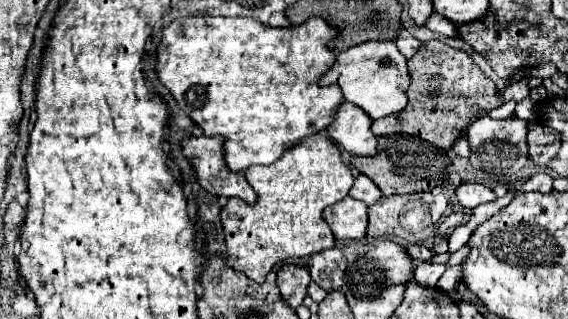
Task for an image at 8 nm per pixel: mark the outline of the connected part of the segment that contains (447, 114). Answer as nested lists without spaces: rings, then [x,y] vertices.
[[[441,40],[425,42],[407,62],[407,66],[411,74],[411,86],[407,94],[409,104],[399,114],[375,120],[373,132],[377,136],[411,134],[447,150],[453,144],[455,134],[459,134],[469,124],[473,114],[479,110],[493,110],[503,104],[495,82],[481,72],[469,54],[449,48]]]

